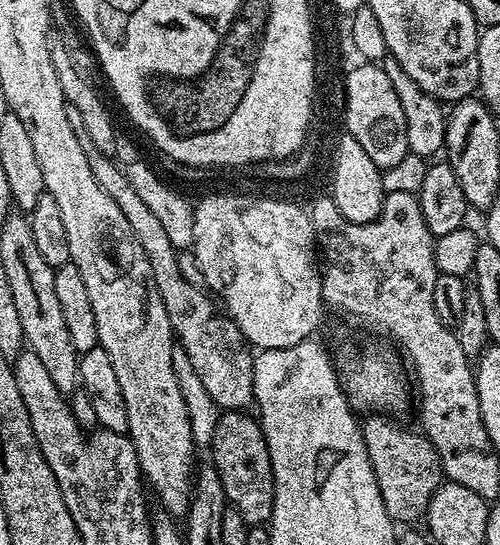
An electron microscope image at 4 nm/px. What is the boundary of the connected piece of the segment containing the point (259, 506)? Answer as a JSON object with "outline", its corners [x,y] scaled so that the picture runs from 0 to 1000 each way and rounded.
{"outline":[[[446,754],[418,822],[420,848],[442,875],[456,925],[490,949],[498,963],[540,961],[546,941],[546,861],[538,824],[516,767],[494,754]]]}

